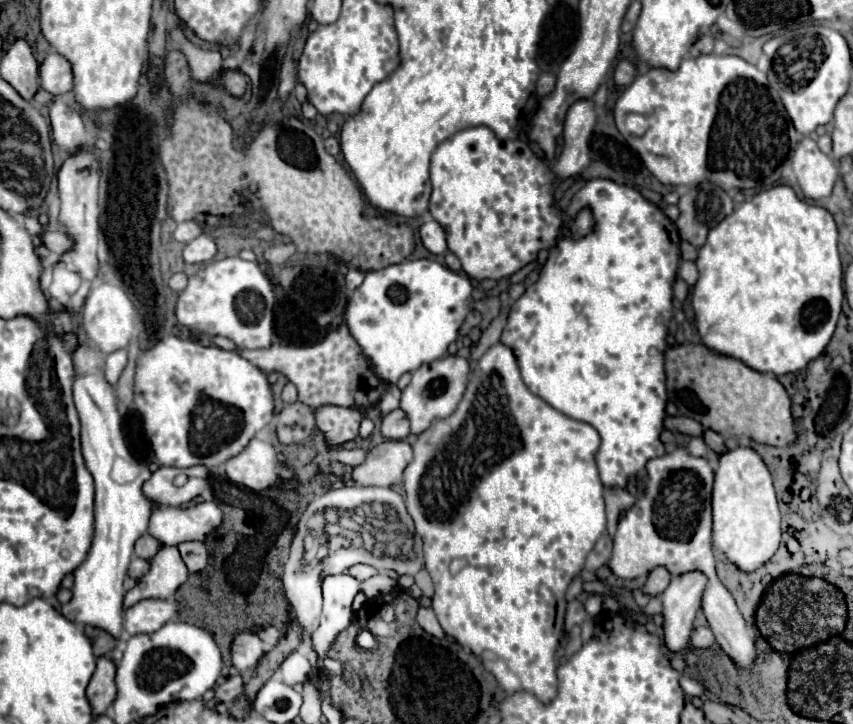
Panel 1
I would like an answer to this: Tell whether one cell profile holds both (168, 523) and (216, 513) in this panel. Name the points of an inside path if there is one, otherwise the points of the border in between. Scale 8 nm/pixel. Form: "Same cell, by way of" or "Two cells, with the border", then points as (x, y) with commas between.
Same cell, by way of (187, 525)

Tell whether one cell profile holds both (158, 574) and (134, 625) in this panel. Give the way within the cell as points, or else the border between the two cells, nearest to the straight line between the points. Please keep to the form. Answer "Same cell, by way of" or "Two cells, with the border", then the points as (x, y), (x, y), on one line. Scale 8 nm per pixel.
Two cells, with the border (125, 608), (129, 608), (130, 606), (133, 606), (134, 604), (141, 602), (142, 600), (169, 600), (171, 598), (174, 598)

